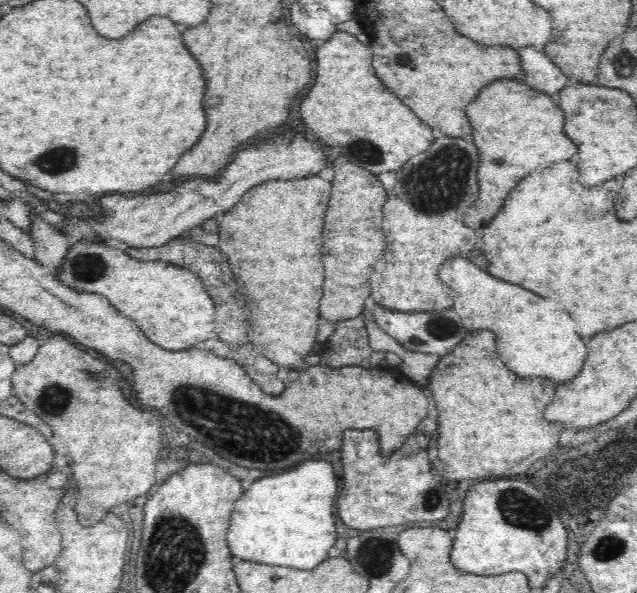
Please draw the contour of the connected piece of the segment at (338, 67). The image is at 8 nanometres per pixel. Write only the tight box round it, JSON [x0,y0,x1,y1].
[300,30,434,175]

